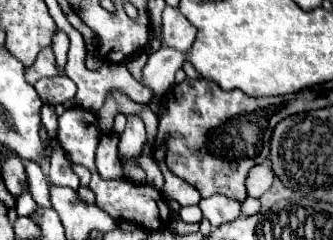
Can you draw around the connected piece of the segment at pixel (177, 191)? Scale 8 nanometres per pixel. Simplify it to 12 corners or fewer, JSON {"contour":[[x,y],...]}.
{"contour":[[164,160],[158,164],[164,174],[166,196],[180,206],[200,202],[200,194],[182,178],[168,170]]}

